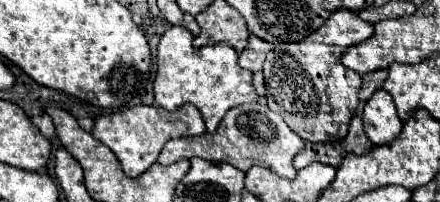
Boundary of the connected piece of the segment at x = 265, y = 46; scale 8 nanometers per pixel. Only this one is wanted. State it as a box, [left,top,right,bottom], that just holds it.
[239,35,273,73]

